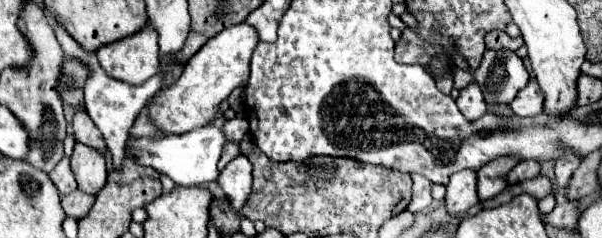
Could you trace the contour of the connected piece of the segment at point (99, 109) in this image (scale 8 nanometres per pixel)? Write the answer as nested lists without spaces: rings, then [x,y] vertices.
[[[57,27],[55,35],[57,35],[57,41],[61,43],[65,55],[79,59],[89,69],[89,77],[85,81],[85,107],[87,107],[89,117],[97,125],[97,129],[103,133],[105,143],[107,143],[107,147],[113,153],[113,165],[117,167],[121,163],[121,159],[123,159],[123,149],[125,149],[125,141],[127,141],[127,129],[135,121],[135,115],[139,115],[139,111],[143,109],[143,103],[147,103],[147,99],[151,99],[151,95],[155,95],[155,91],[159,91],[159,73],[153,75],[143,85],[129,85],[125,81],[109,77],[105,73],[105,69],[99,65],[97,55],[93,51],[81,49],[81,45],[65,29]]]

